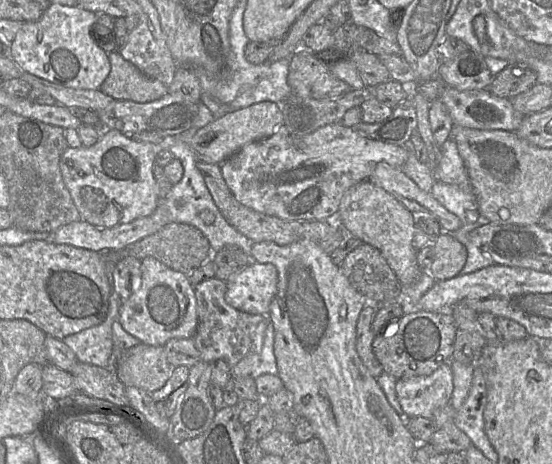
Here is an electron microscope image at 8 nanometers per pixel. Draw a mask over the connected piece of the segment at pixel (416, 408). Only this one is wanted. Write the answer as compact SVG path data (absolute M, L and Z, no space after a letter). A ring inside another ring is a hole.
M449 362L430 375L396 382L396 395L406 417L431 419L435 409L450 402L452 392L453 372Z

